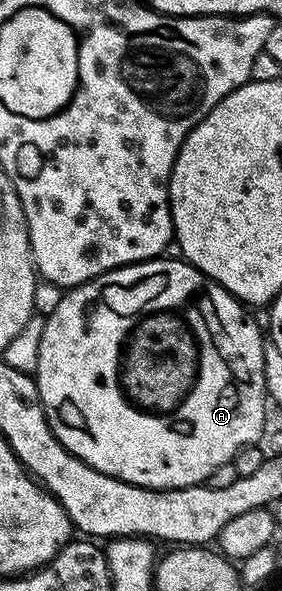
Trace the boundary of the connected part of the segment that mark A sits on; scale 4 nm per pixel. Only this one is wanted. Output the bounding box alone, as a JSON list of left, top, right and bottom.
[34,258,266,489]

